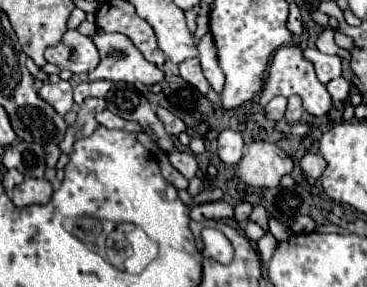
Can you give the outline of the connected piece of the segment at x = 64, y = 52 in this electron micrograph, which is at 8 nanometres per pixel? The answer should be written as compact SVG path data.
M66 31L60 45L50 47L44 55L48 63L58 65L60 69L68 69L76 75L90 73L100 61L100 53L94 41L78 31Z

